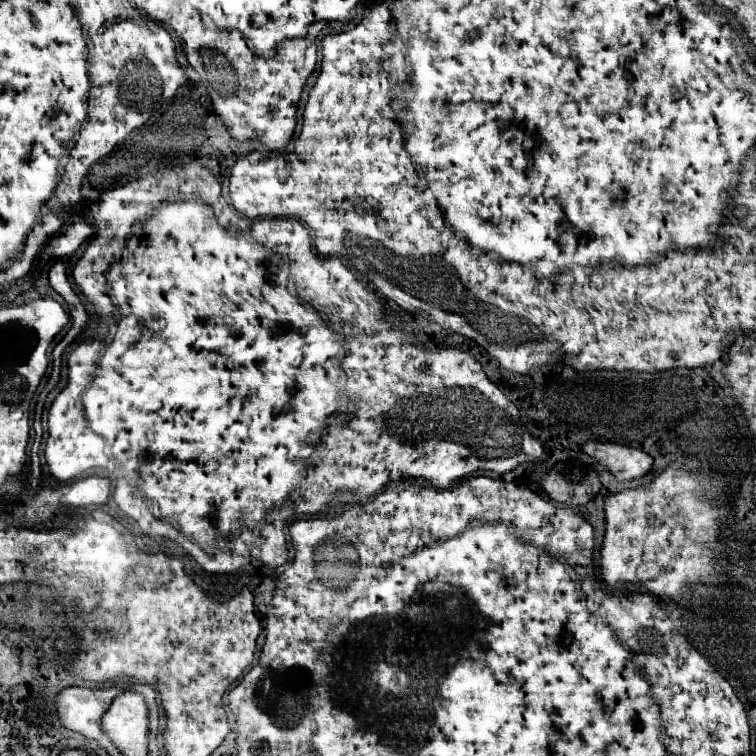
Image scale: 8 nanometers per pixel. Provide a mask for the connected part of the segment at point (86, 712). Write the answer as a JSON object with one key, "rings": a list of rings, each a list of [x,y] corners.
{"rings":[[[135,683],[127,685],[113,685],[105,689],[95,687],[67,687],[67,691],[61,691],[57,695],[57,713],[63,727],[77,731],[85,735],[87,739],[101,737],[101,717],[109,709],[111,699],[121,693],[125,687],[131,687]]]}

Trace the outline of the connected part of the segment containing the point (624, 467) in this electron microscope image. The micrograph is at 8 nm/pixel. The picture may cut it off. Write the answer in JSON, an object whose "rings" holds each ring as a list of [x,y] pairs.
{"rings":[[[585,441],[581,445],[581,451],[605,465],[617,481],[631,481],[643,477],[647,471],[651,471],[653,459],[643,453],[641,449],[631,449],[625,445],[615,443],[599,443],[599,441]]]}

